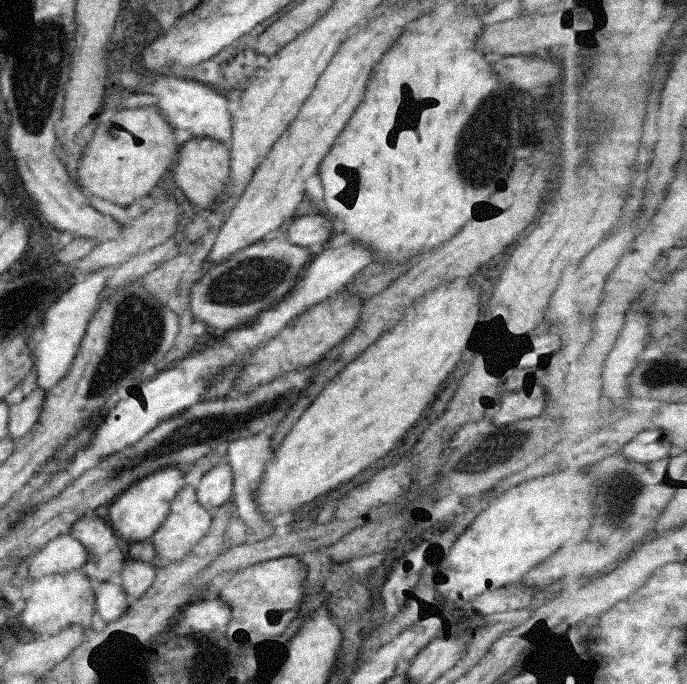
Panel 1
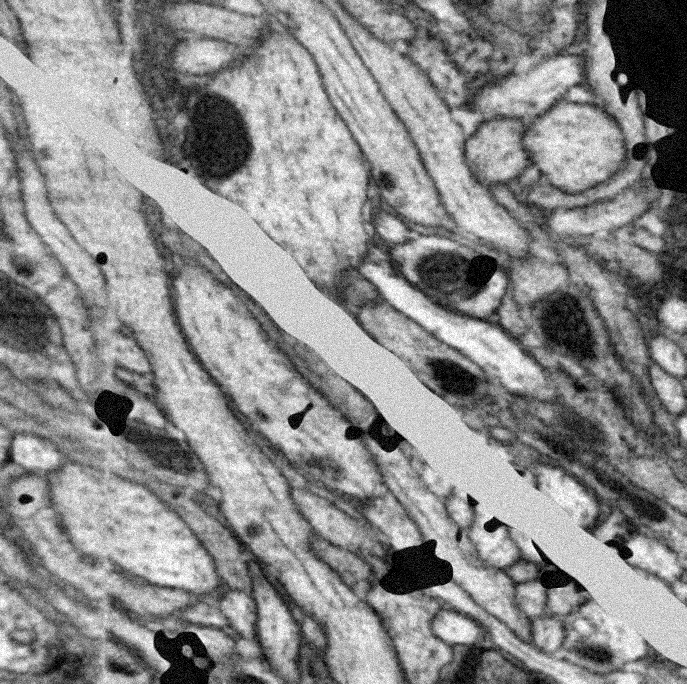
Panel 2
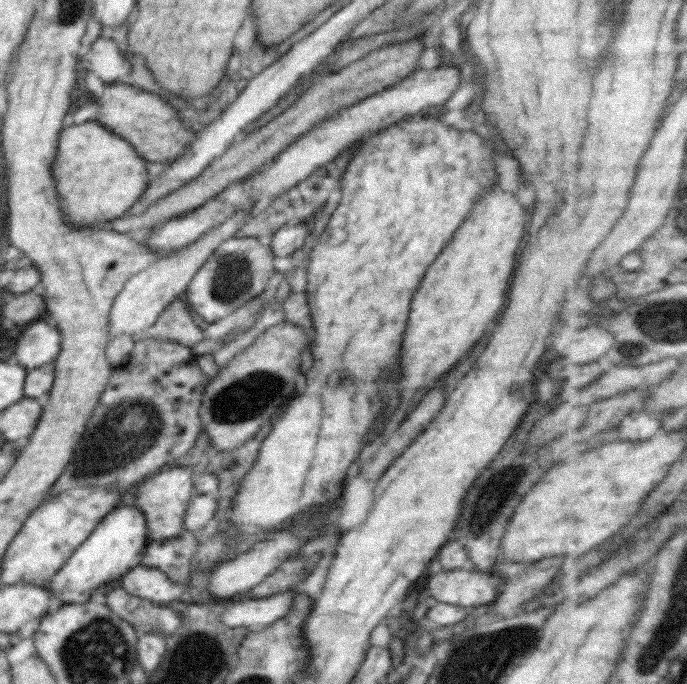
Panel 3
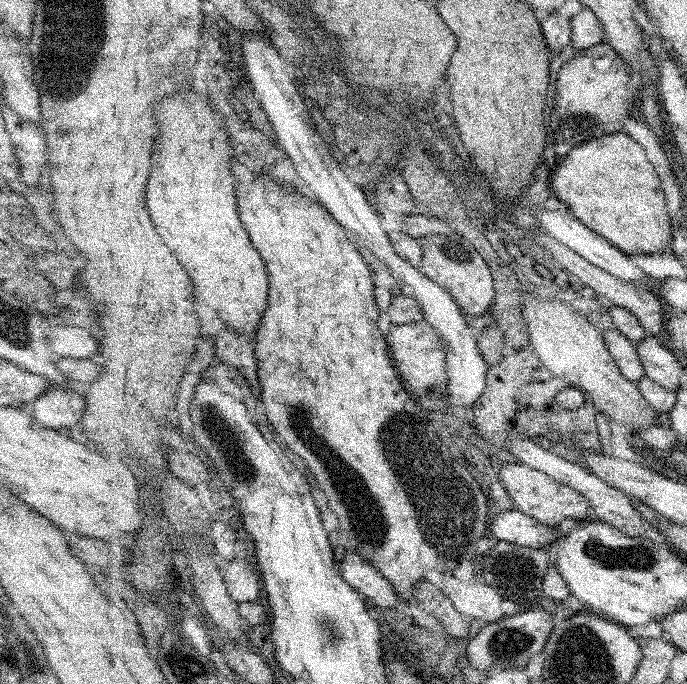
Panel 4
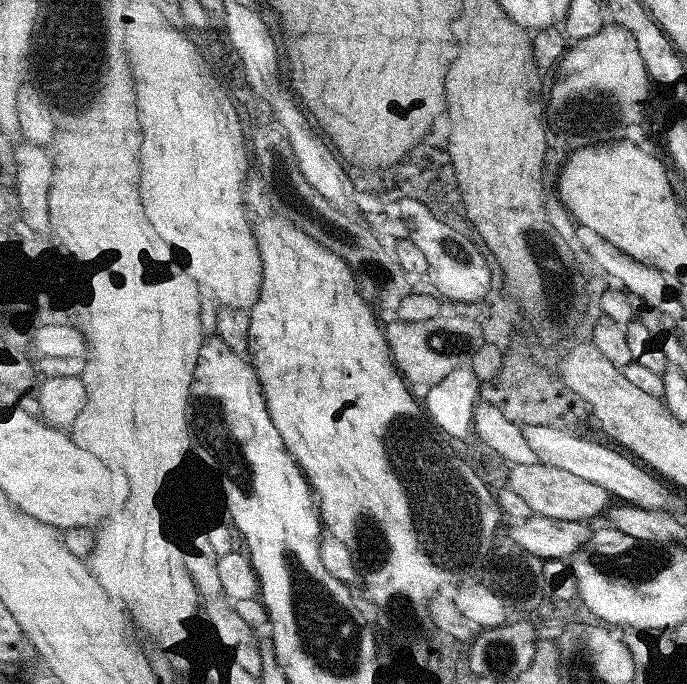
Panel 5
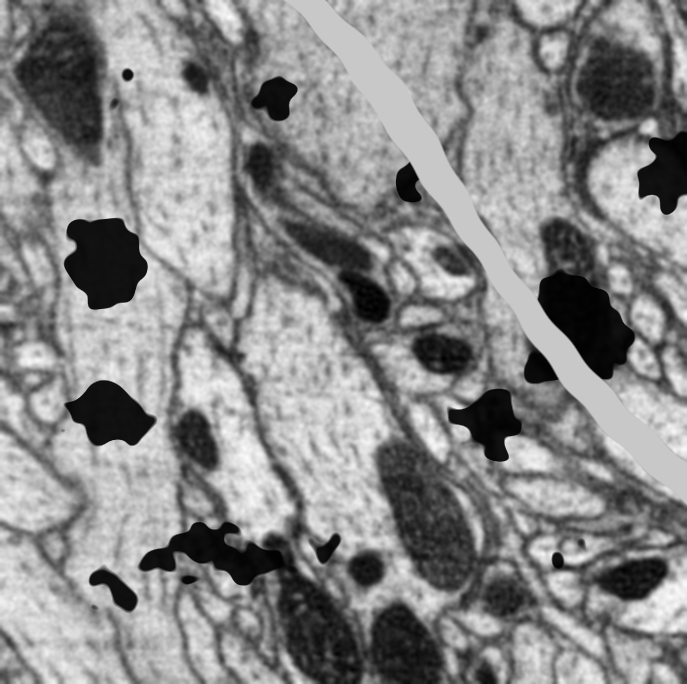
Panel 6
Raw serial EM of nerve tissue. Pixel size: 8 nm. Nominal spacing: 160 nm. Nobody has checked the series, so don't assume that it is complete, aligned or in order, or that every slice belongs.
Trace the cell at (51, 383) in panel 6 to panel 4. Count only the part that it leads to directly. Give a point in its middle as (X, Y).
(58, 408)

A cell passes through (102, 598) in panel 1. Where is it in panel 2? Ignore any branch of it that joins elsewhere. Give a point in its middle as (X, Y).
(548, 632)

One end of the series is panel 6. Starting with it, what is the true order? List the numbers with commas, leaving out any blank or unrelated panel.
6, 5, 4, 3, 2, 1

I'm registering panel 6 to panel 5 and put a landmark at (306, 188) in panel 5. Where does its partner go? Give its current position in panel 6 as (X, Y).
(291, 201)

